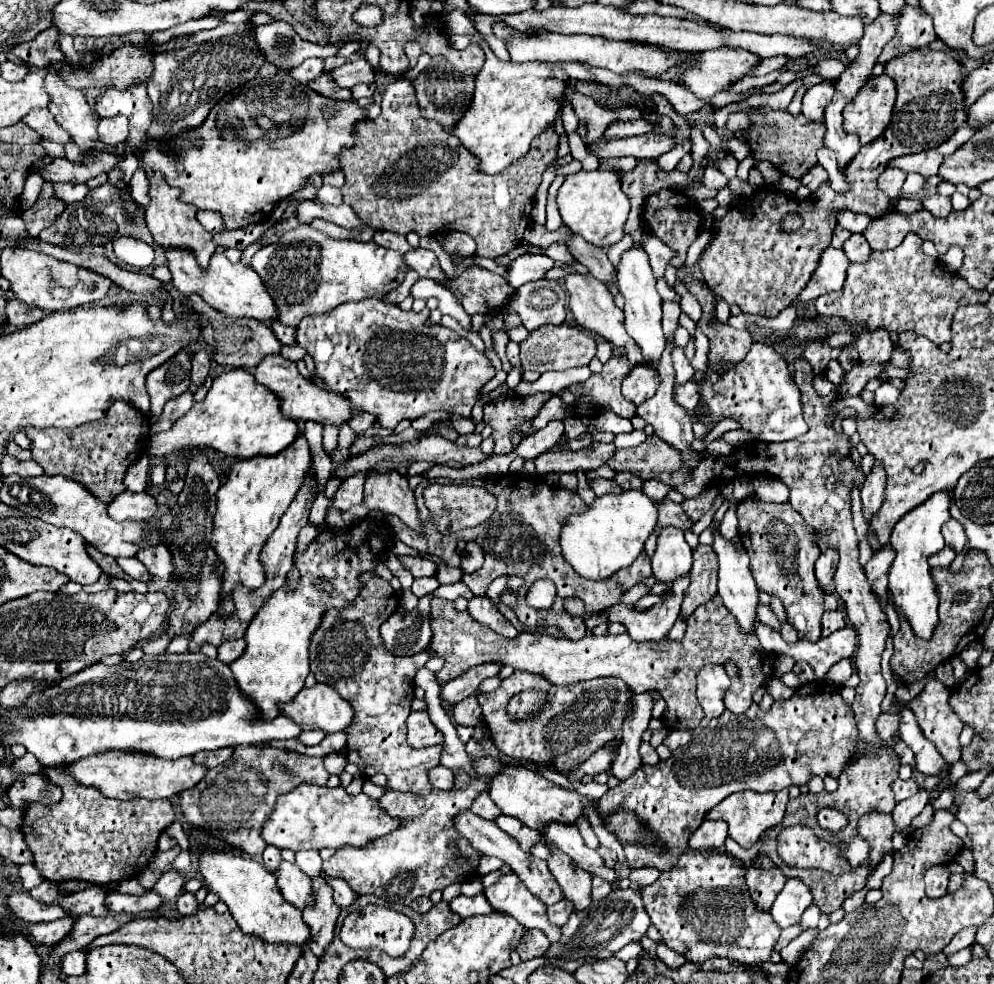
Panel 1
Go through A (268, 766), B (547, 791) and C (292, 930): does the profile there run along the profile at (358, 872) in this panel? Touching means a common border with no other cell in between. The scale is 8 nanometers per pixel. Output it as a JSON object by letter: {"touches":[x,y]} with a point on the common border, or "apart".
{"A":"apart","B":{"touches":[502,771]},"C":"apart"}

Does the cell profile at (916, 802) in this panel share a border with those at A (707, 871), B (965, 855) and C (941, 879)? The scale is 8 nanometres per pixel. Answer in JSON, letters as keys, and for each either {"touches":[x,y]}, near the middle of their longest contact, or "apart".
{"A":"apart","B":"apart","C":"apart"}

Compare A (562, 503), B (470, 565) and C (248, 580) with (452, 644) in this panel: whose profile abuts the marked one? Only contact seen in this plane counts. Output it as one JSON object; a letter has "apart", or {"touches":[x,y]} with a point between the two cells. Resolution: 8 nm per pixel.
{"A":{"touches":[572,639]},"B":"apart","C":"apart"}

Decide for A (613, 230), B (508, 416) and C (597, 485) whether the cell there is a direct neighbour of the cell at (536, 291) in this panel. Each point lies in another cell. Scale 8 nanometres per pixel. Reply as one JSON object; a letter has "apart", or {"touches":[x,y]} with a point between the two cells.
{"A":"apart","B":"apart","C":"apart"}

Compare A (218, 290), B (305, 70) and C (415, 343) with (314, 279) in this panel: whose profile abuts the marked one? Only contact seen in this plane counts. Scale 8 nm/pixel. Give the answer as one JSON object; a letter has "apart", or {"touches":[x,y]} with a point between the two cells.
{"A":{"touches":[265,289]},"B":"apart","C":{"touches":[336,307]}}

